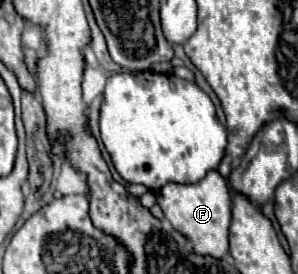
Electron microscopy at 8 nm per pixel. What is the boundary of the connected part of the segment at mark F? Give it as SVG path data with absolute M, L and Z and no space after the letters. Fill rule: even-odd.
M215 169L209 171L201 181L191 185L167 183L159 189L157 203L161 205L169 223L195 245L195 253L223 257L229 251L231 195L227 189L227 181Z

